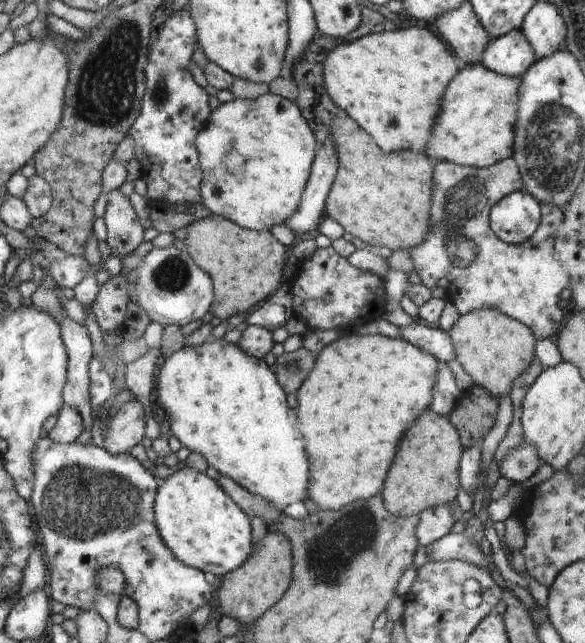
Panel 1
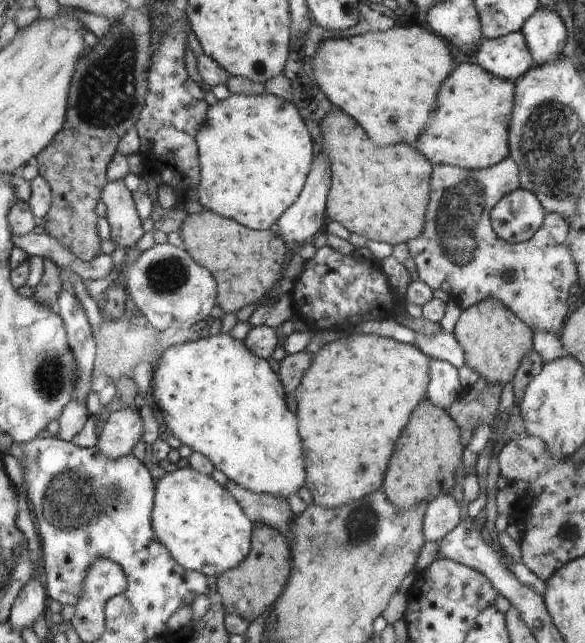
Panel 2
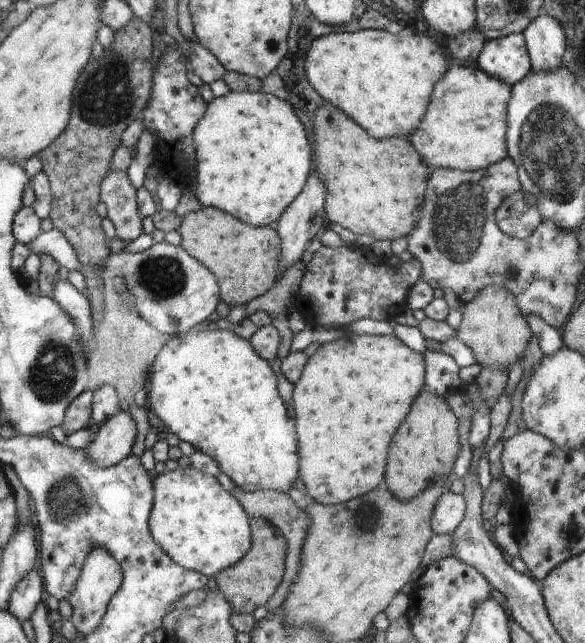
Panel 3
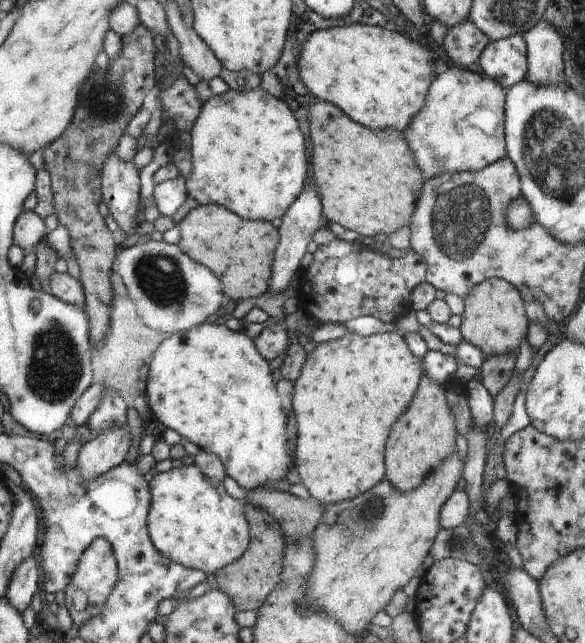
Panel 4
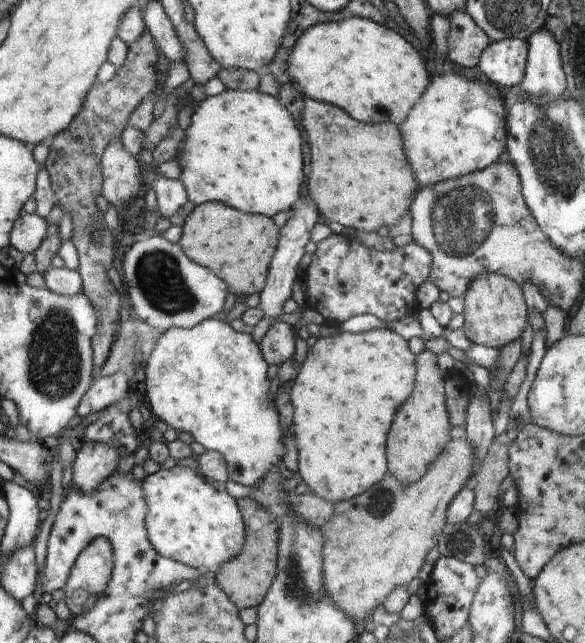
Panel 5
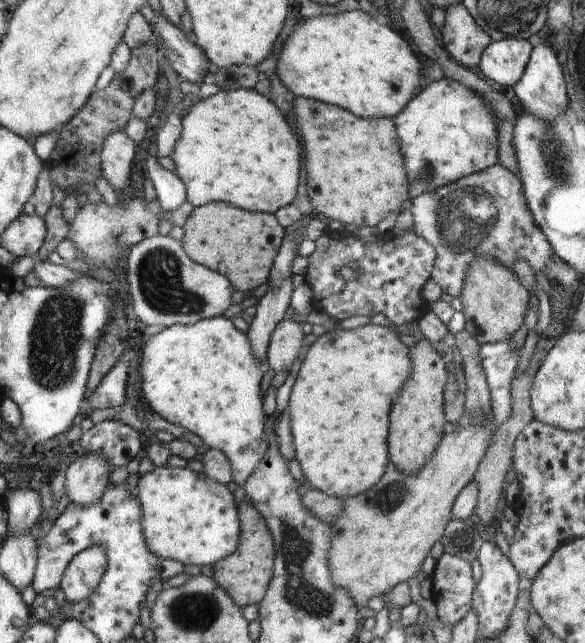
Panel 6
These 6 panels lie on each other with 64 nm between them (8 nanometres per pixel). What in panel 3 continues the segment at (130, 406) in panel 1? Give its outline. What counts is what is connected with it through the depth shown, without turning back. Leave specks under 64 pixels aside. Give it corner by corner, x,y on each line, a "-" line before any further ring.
121,411
108,417
100,436
86,448
89,455
102,466
112,466
132,454
136,438
136,423
129,412

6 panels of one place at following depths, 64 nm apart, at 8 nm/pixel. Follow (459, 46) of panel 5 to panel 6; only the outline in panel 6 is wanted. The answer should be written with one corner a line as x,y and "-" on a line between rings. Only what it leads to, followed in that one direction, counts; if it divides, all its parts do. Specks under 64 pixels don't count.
463,3
449,6
445,11
446,20
439,35
443,47
459,65
467,69
479,66
483,52
493,41
491,36
476,24

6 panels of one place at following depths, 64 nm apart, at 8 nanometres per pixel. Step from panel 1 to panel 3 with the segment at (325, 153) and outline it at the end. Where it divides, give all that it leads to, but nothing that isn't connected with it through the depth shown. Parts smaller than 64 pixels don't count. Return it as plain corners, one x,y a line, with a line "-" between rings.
312,172
308,179
307,186
302,190
302,194
284,210
281,218
277,220
277,232
282,238
283,248
283,255
280,259
281,274
285,268
292,266
297,260
301,259
310,241
318,239
329,227
330,222
327,217
327,212
325,211
326,195
327,188
323,180
319,177
317,172

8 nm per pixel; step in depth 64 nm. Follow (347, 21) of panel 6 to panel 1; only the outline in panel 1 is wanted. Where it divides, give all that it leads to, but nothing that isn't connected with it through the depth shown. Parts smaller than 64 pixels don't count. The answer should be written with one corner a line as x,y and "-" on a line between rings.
426,25
372,33
345,42
330,50
323,67
325,87
334,104
366,130
384,152
406,149
426,155
425,149
434,131
435,120
442,111
443,96
458,72
452,52
438,36
426,30

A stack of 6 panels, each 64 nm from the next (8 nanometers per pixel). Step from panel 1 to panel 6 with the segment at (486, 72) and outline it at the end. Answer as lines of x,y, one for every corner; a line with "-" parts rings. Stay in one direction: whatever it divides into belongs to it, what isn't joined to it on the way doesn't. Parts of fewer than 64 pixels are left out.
450,77
428,83
394,118
412,198
499,162
499,122
487,100

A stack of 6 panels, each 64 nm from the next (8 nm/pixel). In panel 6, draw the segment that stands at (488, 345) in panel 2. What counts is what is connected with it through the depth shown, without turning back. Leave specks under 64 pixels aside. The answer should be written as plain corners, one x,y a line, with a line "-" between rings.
477,257
467,270
466,286
464,286
459,298
463,306
461,311
466,319
464,330
468,331
478,344
497,343
510,340
515,332
524,326
524,316
528,310
530,292
506,265
501,265
492,257

